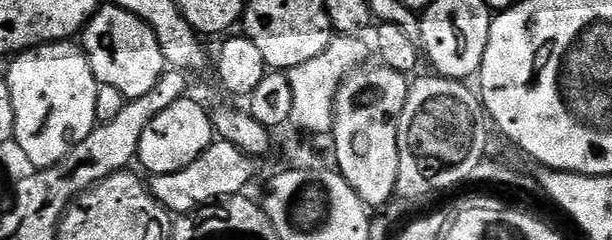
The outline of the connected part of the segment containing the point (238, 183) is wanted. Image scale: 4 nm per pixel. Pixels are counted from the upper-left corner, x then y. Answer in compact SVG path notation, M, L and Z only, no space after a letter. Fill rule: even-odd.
M215 141L203 155L192 161L192 165L176 173L150 175L148 186L162 207L175 216L186 217L209 204L229 199L231 195L243 194L254 179L254 163L255 160L236 149L236 145Z

